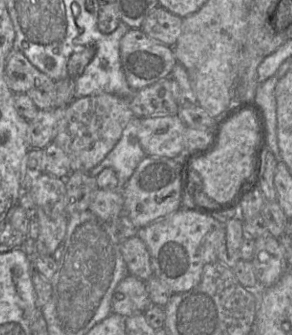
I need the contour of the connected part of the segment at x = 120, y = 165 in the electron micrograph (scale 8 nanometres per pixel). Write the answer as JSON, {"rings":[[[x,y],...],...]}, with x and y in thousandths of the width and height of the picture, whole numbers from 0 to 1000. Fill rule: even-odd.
{"rings":[[[455,349],[428,385],[408,424],[366,460],[342,490],[322,499],[312,522],[325,528],[356,504],[384,501],[404,534],[404,564],[432,552],[473,490],[500,466],[473,421],[476,355]]]}

